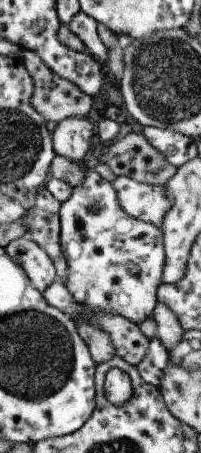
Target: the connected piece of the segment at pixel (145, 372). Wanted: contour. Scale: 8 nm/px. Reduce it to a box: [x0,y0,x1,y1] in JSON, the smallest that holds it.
[136,337,169,388]

